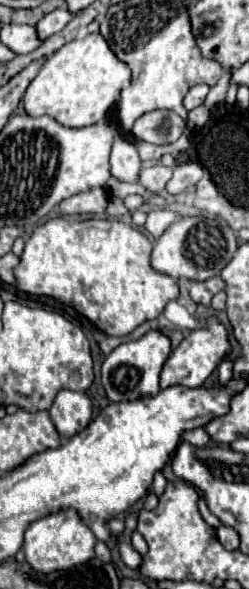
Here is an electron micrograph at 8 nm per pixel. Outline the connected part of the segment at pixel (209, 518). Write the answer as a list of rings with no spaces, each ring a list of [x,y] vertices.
[[[200,498],[198,501],[198,508],[199,511],[203,517],[203,519],[206,521],[207,524],[212,526],[213,528],[217,529],[221,522],[220,520],[210,512],[205,500],[203,498]]]

